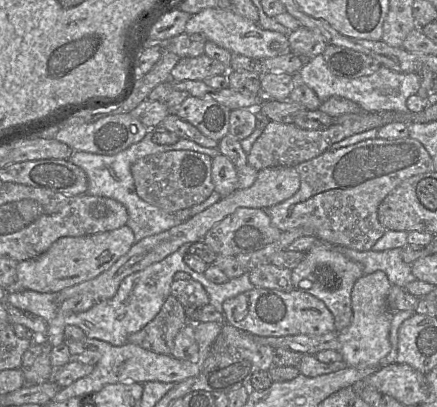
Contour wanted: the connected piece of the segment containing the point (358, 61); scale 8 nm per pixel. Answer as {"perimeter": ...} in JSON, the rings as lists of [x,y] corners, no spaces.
{"perimeter":[[[327,44],[322,55],[330,71],[345,78],[368,76],[381,67],[378,61],[364,53],[333,44]]]}

